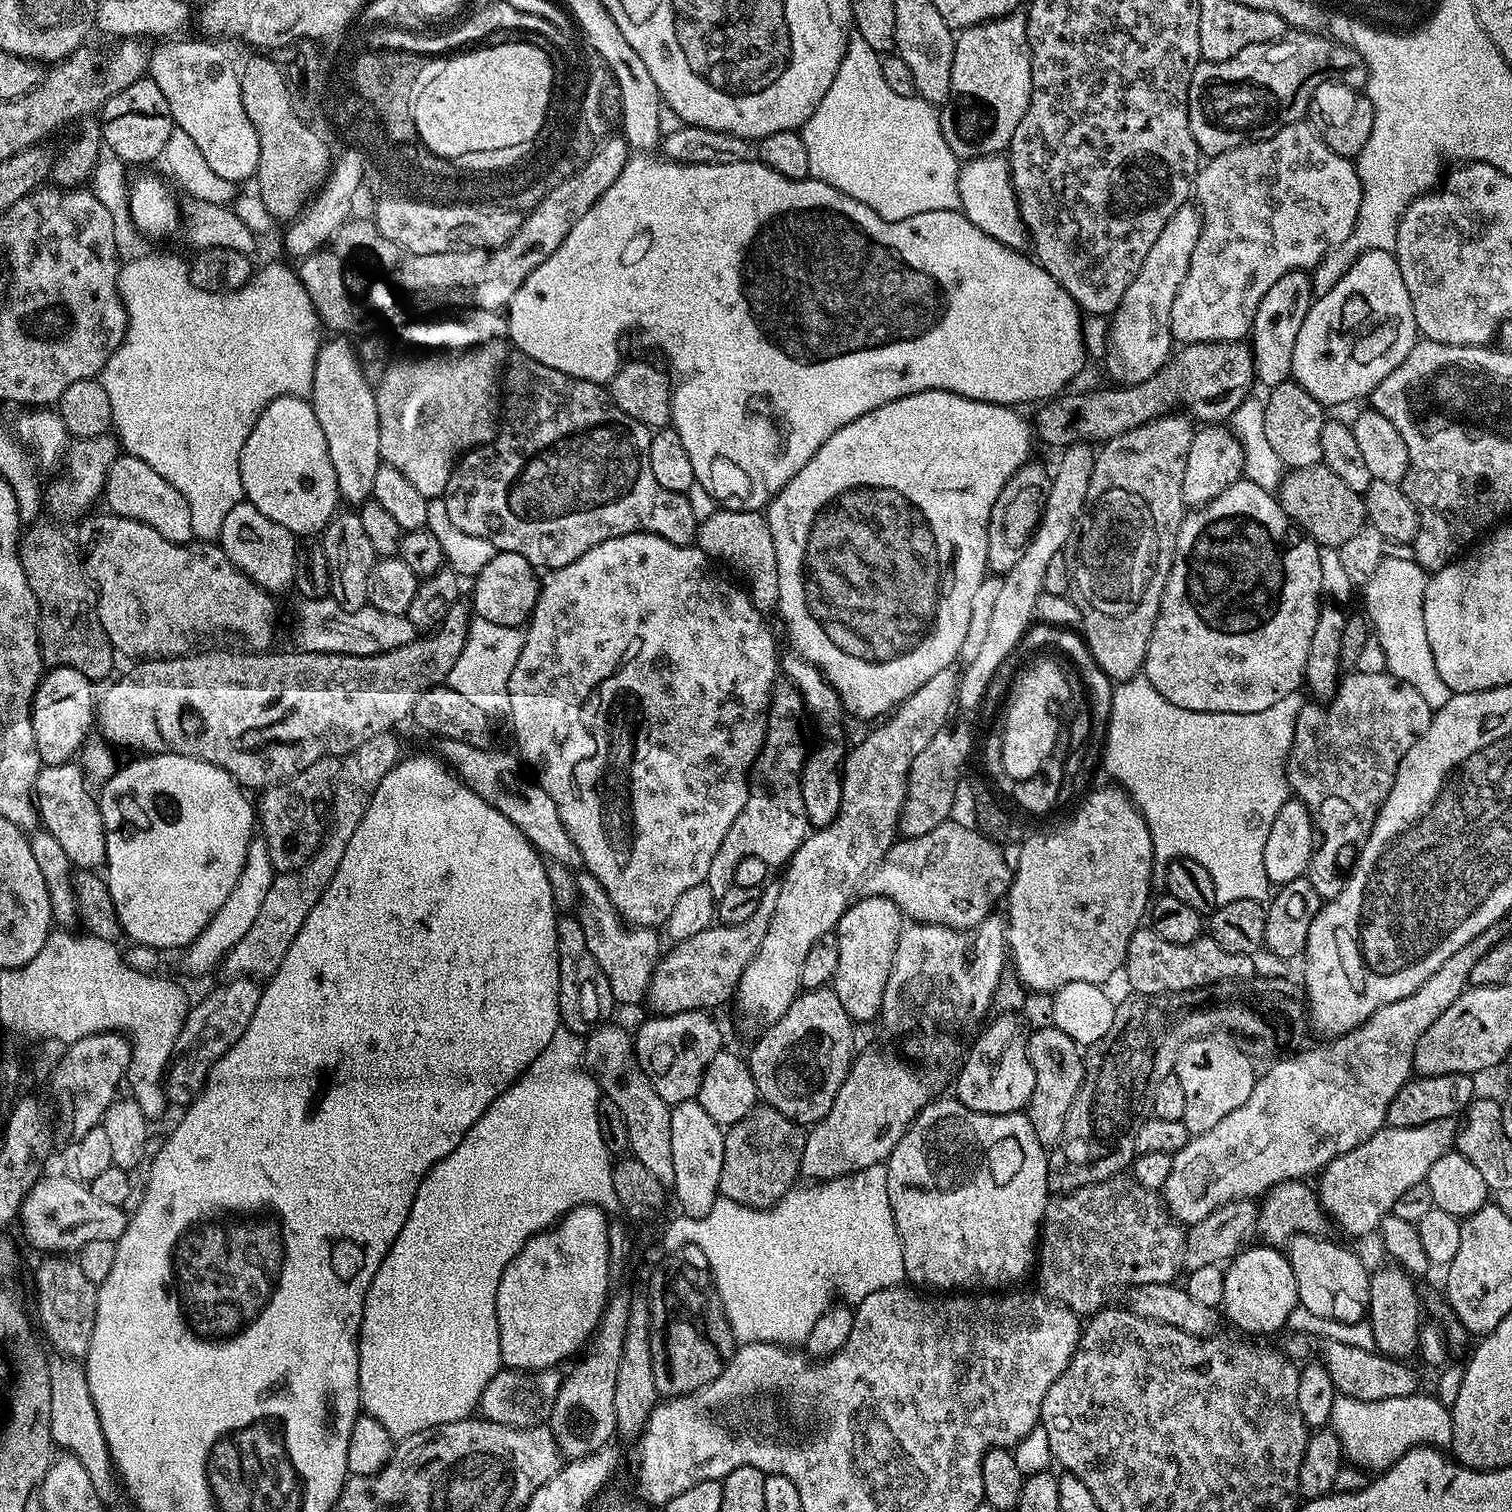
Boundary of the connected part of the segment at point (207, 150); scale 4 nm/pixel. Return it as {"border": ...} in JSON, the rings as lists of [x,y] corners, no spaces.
{"border":[[[184,38],[169,39],[151,49],[147,75],[162,90],[175,127],[194,138],[194,146],[202,150],[210,170],[233,182],[251,181],[258,166],[258,134],[242,106],[237,65],[232,65],[231,58],[216,45],[219,43],[180,39]]]}

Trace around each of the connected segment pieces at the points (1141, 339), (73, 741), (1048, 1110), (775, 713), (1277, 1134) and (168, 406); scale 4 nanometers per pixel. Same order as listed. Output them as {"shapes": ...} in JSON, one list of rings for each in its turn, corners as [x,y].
{"shapes":[[[[1191,203],[1174,210],[1174,218],[1166,222],[1166,227],[1162,229],[1162,234],[1158,234],[1154,246],[1150,246],[1150,254],[1146,254],[1146,262],[1142,262],[1138,278],[1134,278],[1126,294],[1122,294],[1122,302],[1118,302],[1110,317],[1112,325],[1108,332],[1106,328],[1106,339],[1102,344],[1104,368],[1113,385],[1131,386],[1146,382],[1173,355],[1170,306],[1174,306],[1174,298],[1178,298],[1178,290],[1182,282],[1186,282],[1186,270],[1190,270],[1194,246],[1198,246],[1200,222],[1199,207]]],[[[54,668],[40,677],[40,685],[32,699],[32,725],[34,742],[38,746],[41,765],[66,764],[77,759],[94,728],[94,717],[98,703],[93,681],[88,680],[78,670]]],[[[1047,1026],[1031,1033],[1028,1038],[1028,1057],[1034,1070],[1034,1090],[1026,1105],[1026,1115],[1040,1145],[1046,1150],[1057,1147],[1066,1126],[1066,1114],[1070,1114],[1070,1102],[1082,1086],[1084,1056],[1082,1048],[1062,1030]]],[[[780,682],[773,687],[772,700],[768,703],[768,729],[764,745],[752,771],[748,773],[748,797],[742,814],[734,818],[714,862],[710,862],[707,884],[715,896],[720,897],[734,884],[734,870],[742,858],[762,858],[769,866],[787,865],[788,859],[802,846],[808,836],[810,825],[806,814],[806,802],[802,802],[800,775],[804,769],[806,747],[800,741],[800,719],[805,719],[804,699],[790,682]]],[[[1492,930],[1478,934],[1466,946],[1462,946],[1462,950],[1458,950],[1458,954],[1450,954],[1450,958],[1446,958],[1446,962],[1442,962],[1439,970],[1430,974],[1430,978],[1426,982],[1422,982],[1422,986],[1418,990],[1414,990],[1414,994],[1410,994],[1398,1002],[1390,1002],[1386,1006],[1382,1006],[1368,1021],[1360,1024],[1354,1030],[1350,1030],[1344,1036],[1337,1036],[1331,1042],[1320,1042],[1324,1044],[1318,1045],[1317,1048],[1308,1048],[1305,1052],[1290,1057],[1289,1060],[1280,1060],[1273,1068],[1268,1068],[1265,1072],[1263,1069],[1259,1073],[1254,1090],[1250,1090],[1250,1098],[1246,1098],[1246,1102],[1242,1102],[1242,1106],[1238,1106],[1238,1110],[1226,1114],[1226,1118],[1222,1118],[1222,1122],[1218,1122],[1218,1126],[1214,1126],[1214,1130],[1206,1130],[1193,1135],[1188,1144],[1182,1146],[1182,1150],[1178,1150],[1176,1155],[1172,1157],[1170,1178],[1166,1178],[1166,1186],[1162,1190],[1162,1199],[1164,1207],[1172,1213],[1173,1218],[1180,1221],[1181,1225],[1191,1226],[1202,1222],[1202,1218],[1206,1218],[1206,1214],[1210,1214],[1216,1208],[1221,1208],[1224,1204],[1229,1204],[1232,1200],[1259,1197],[1276,1184],[1281,1184],[1283,1180],[1304,1180],[1308,1178],[1311,1172],[1313,1174],[1319,1173],[1331,1160],[1354,1150],[1354,1146],[1366,1142],[1366,1138],[1370,1138],[1379,1128],[1385,1127],[1390,1102],[1394,1102],[1398,1090],[1402,1090],[1402,1086],[1413,1075],[1414,1050],[1418,1046],[1422,1034],[1426,1034],[1426,1030],[1430,1030],[1433,1022],[1445,1012],[1446,1006],[1450,1006],[1450,1002],[1457,1000],[1464,989],[1469,987],[1468,979],[1470,978],[1470,970],[1474,970],[1474,962],[1478,962],[1478,958],[1482,958],[1482,954],[1486,954],[1486,950],[1490,950],[1497,939],[1497,933]]],[[[160,252],[157,256],[151,256],[151,254],[133,256],[121,267],[116,284],[119,287],[119,296],[123,300],[124,309],[127,311],[127,330],[123,342],[109,359],[112,361],[112,372],[108,372],[108,380],[101,384],[116,384],[116,404],[111,404],[112,420],[119,443],[125,453],[142,459],[148,466],[158,471],[162,478],[166,478],[186,498],[187,505],[190,506],[193,537],[200,542],[214,542],[219,539],[226,515],[245,499],[240,474],[241,452],[262,410],[270,402],[282,396],[296,396],[304,399],[311,397],[314,364],[317,362],[320,345],[324,341],[324,328],[320,322],[320,316],[314,310],[313,303],[310,302],[309,295],[306,294],[300,282],[297,269],[287,268],[284,262],[273,262],[257,267],[245,286],[237,289],[224,289],[221,292],[198,290],[190,282],[188,270],[189,265],[186,260],[180,256],[171,256],[168,252]]]]}

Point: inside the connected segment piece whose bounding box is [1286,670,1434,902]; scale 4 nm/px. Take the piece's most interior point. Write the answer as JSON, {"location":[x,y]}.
{"location":[1345,754]}

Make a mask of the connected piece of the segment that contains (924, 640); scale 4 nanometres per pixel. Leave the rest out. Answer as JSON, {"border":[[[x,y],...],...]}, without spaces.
{"border":[[[919,392],[918,394],[910,394],[898,398],[894,402],[886,402],[886,406],[878,406],[878,410],[874,410],[870,414],[866,414],[862,418],[858,418],[854,422],[844,424],[830,438],[826,438],[826,442],[818,450],[818,454],[814,454],[814,458],[810,458],[810,462],[806,462],[806,466],[802,466],[802,470],[798,470],[798,474],[794,474],[794,478],[790,478],[790,482],[786,482],[786,486],[782,486],[782,490],[768,504],[766,509],[766,519],[770,528],[770,533],[774,540],[774,554],[778,560],[778,585],[780,599],[778,607],[778,616],[784,619],[784,628],[788,631],[788,640],[792,643],[791,651],[795,655],[800,656],[803,660],[810,661],[815,668],[819,668],[828,681],[834,686],[834,690],[839,694],[840,701],[844,703],[845,713],[849,717],[857,716],[860,720],[872,720],[883,717],[885,714],[891,713],[897,704],[902,703],[906,698],[910,698],[910,694],[914,694],[914,690],[918,690],[918,686],[930,682],[930,678],[934,678],[934,674],[938,674],[938,670],[943,668],[951,668],[957,663],[960,651],[962,650],[962,642],[966,642],[966,629],[970,622],[970,605],[974,594],[978,591],[978,586],[982,586],[982,582],[989,575],[988,559],[986,558],[986,542],[988,541],[988,523],[990,522],[990,510],[994,510],[994,502],[998,498],[998,494],[1002,490],[1004,483],[1009,480],[1023,464],[1029,463],[1032,452],[1032,440],[1034,441],[1034,428],[1031,423],[1028,424],[1019,416],[1017,409],[1012,406],[1002,404],[987,404],[984,400],[971,400],[965,396],[959,396],[953,392]]]}

